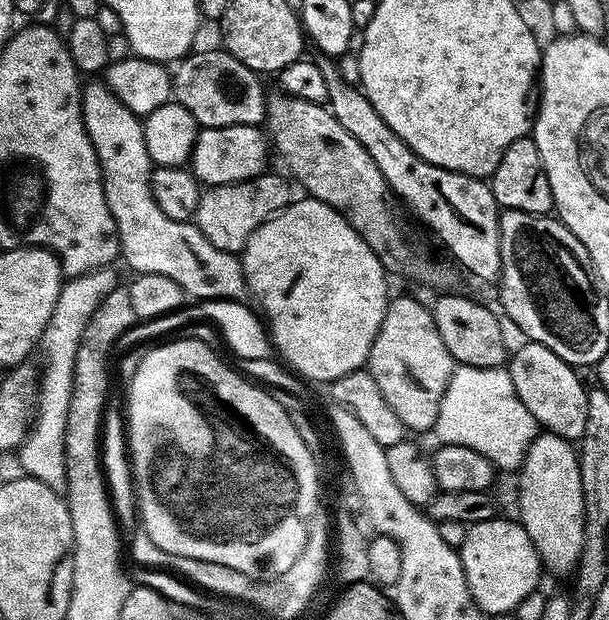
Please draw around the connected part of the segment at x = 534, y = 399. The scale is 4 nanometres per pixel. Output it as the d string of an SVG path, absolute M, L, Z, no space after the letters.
M523 341L519 348L514 348L509 359L509 370L513 389L517 389L517 397L533 413L536 424L543 431L552 431L563 439L582 440L585 433L585 417L587 416L587 392L579 380L580 372L570 363L561 361L553 349L545 349L545 345Z

